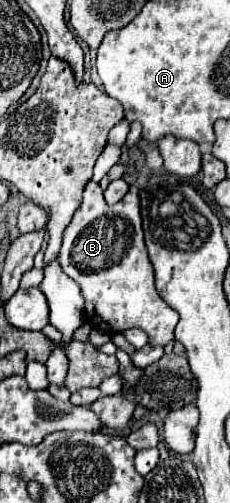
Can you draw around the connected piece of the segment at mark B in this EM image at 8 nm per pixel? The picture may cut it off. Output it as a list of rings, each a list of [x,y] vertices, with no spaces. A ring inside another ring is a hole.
[[[92,180],[84,190],[82,208],[64,230],[58,262],[62,272],[74,278],[82,288],[86,322],[94,330],[116,334],[130,328],[142,328],[150,336],[150,346],[166,346],[174,340],[178,312],[172,310],[154,288],[154,270],[144,246],[136,186],[132,186],[120,202],[108,206],[100,184]]]

